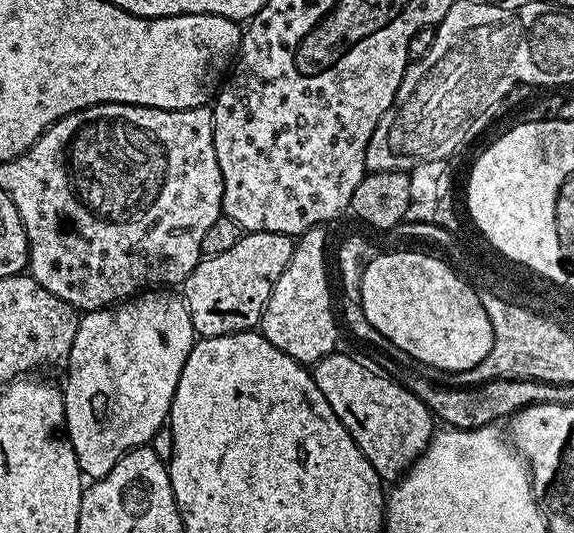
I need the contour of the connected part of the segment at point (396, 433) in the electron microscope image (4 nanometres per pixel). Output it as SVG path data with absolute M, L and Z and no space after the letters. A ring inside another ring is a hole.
M334 352L327 355L323 360L319 360L311 370L315 384L323 396L327 396L327 404L339 416L343 428L355 440L355 444L367 456L367 460L375 468L377 475L383 480L397 480L404 475L405 471L421 457L421 453L426 450L430 442L433 441L435 433L435 419L433 413L409 390L408 385L396 382L393 378L388 378L385 374L380 374L377 370L372 370L365 362L360 362L357 358L352 358L349 354Z

